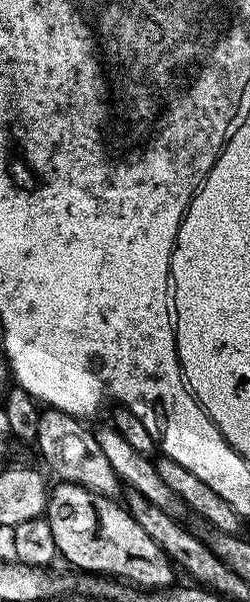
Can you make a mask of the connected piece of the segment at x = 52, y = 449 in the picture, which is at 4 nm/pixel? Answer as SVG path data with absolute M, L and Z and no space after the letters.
M43 409L38 420L35 447L39 448L47 464L58 476L56 478L63 483L82 485L102 496L117 497L121 493L122 483L96 442L93 431L81 424L77 417L64 414L63 411Z

